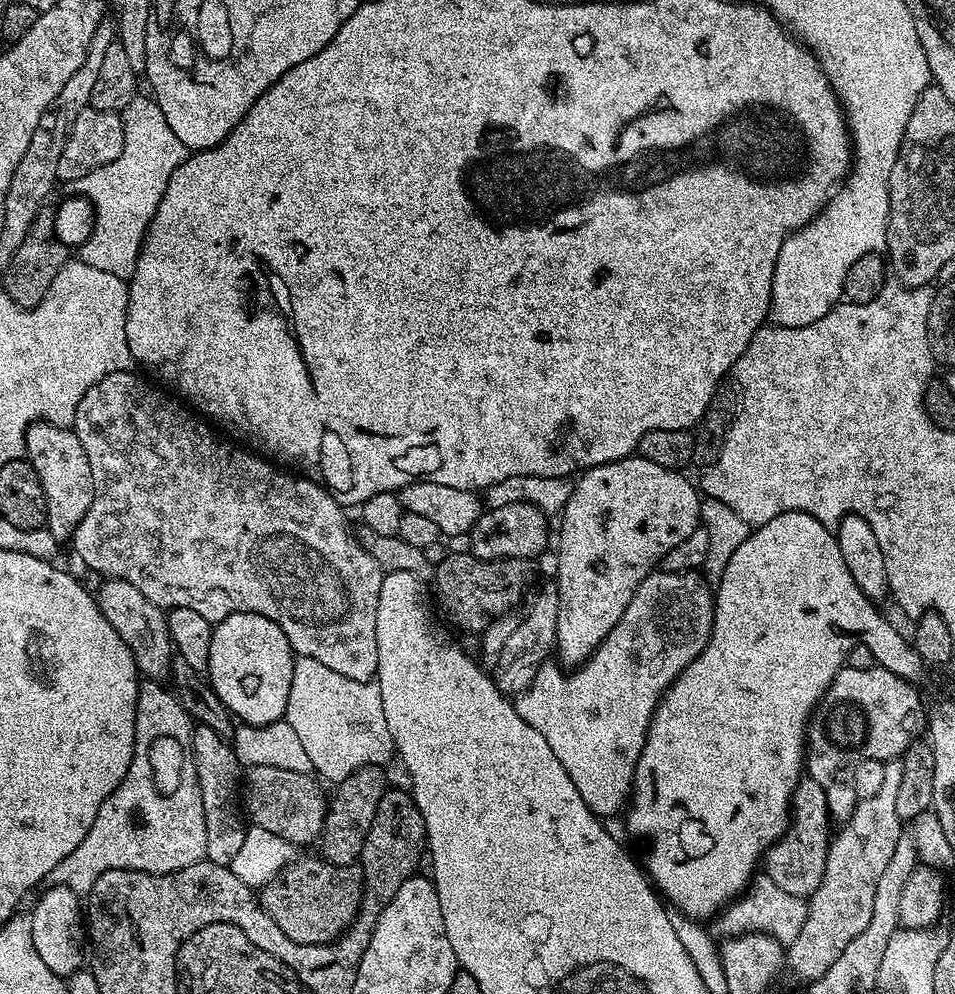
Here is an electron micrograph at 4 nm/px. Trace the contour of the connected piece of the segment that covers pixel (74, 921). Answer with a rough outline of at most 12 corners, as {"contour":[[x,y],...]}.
{"contour":[[48,886],[30,912],[34,948],[67,978],[86,964],[77,892]]}

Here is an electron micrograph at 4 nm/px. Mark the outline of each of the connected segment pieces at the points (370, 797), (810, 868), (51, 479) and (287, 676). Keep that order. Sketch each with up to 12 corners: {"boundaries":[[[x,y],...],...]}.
{"boundaries":[[[379,764],[337,783],[324,815],[323,859],[355,864],[378,802]],[[801,779],[766,874],[808,898],[826,870],[830,805]],[[72,428],[24,437],[48,499],[48,528],[71,541],[94,502],[90,458]],[[261,612],[212,629],[206,676],[245,724],[284,719],[294,653]]]}

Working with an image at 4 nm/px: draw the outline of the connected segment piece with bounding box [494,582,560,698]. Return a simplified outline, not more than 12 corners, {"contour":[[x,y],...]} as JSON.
{"contour":[[548,582],[502,646],[494,669],[509,698],[553,655],[558,586]]}

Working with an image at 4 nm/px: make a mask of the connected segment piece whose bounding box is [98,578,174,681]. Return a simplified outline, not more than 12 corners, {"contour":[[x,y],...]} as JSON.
{"contour":[[108,578],[100,613],[139,675],[163,681],[174,655],[165,609]]}

